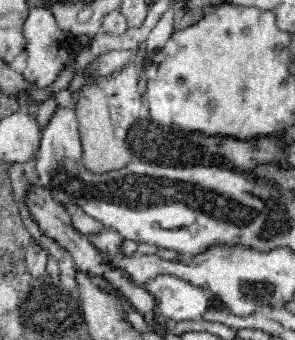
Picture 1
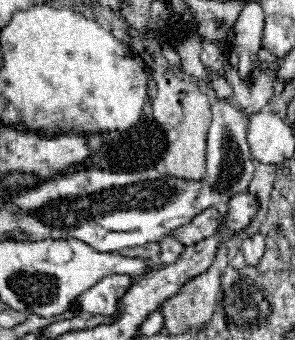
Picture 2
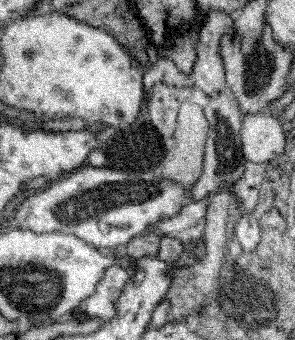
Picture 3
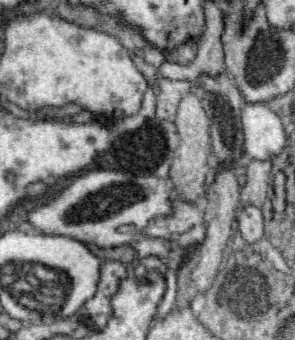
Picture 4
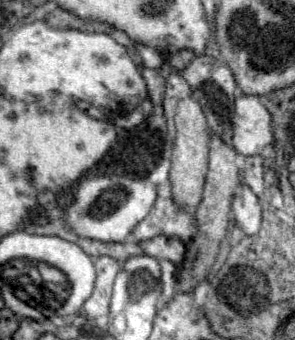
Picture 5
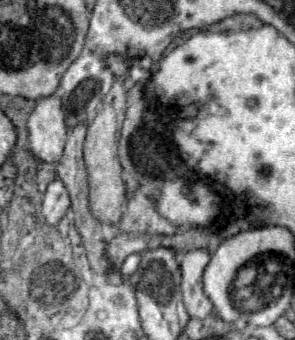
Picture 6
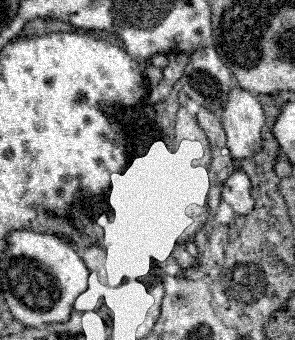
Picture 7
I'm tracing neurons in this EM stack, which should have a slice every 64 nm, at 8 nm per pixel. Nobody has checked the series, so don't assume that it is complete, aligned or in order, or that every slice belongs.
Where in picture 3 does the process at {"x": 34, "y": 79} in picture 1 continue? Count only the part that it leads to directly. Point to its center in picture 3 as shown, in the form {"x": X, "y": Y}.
{"x": 249, "y": 26}

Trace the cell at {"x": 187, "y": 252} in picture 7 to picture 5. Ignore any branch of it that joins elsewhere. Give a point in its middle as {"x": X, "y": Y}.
{"x": 164, "y": 248}

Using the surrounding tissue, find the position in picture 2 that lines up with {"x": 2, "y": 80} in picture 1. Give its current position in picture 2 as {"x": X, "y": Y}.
{"x": 288, "y": 82}

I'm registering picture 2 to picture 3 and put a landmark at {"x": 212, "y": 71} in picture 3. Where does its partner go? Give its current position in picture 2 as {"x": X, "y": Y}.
{"x": 214, "y": 69}

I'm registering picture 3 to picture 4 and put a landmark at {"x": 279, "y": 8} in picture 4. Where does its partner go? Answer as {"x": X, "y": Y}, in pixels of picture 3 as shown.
{"x": 283, "y": 12}

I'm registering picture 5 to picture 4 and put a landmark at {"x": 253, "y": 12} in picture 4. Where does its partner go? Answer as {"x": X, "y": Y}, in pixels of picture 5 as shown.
{"x": 253, "y": 9}

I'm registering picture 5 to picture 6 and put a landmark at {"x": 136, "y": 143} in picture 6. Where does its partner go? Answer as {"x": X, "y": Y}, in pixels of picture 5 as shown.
{"x": 154, "y": 142}

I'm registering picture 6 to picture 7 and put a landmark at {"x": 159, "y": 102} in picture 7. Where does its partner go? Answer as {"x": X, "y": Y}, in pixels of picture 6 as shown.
{"x": 132, "y": 104}

